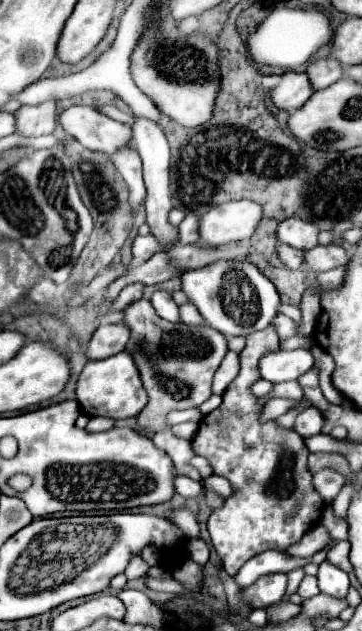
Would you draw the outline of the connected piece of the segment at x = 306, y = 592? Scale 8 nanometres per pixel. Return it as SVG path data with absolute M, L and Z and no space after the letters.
M304 577L302 579L302 583L300 583L300 587L298 587L298 595L302 597L302 599L310 599L310 597L314 597L314 595L318 595L320 593L320 589L318 589L318 581L316 581L316 577Z

